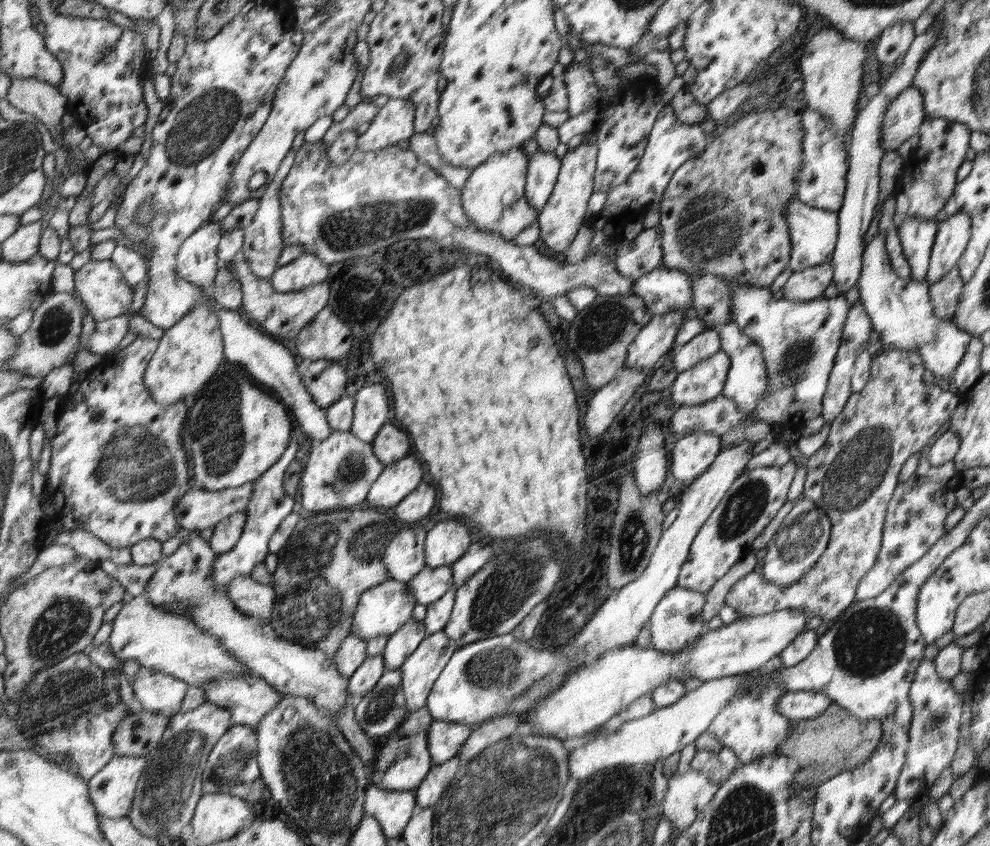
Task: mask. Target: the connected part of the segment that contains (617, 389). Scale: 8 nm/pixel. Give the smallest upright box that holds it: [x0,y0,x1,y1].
[584,367,644,438]

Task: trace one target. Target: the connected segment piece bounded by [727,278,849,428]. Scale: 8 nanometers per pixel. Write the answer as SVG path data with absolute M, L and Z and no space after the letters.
M735 278L727 281L732 293L731 315L744 333L763 348L765 366L768 370L769 392L761 402L757 402L756 409L750 414L760 421L790 422L796 428L803 428L808 420L818 418L822 414L822 396L830 384L831 370L835 366L835 357L842 344L843 329L848 317L848 304L844 296L818 297L809 301L796 301L785 297L774 299L768 287L758 288L751 284L742 284Z

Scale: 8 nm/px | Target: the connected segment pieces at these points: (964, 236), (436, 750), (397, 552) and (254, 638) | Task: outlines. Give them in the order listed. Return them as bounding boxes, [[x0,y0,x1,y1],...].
[[926,213,972,285],[428,720,472,766],[384,528,427,584],[147,528,351,720]]

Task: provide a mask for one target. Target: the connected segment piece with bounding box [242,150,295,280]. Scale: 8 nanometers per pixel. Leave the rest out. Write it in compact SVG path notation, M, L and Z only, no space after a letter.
M290 150L282 159L282 164L276 172L275 178L268 184L264 194L260 196L259 207L255 212L252 222L243 230L244 231L244 250L242 256L251 267L251 270L260 279L268 279L274 274L277 269L277 260L280 254L284 251L284 239L281 233L281 204L279 194L281 185L286 176L290 173L295 161L295 151Z

